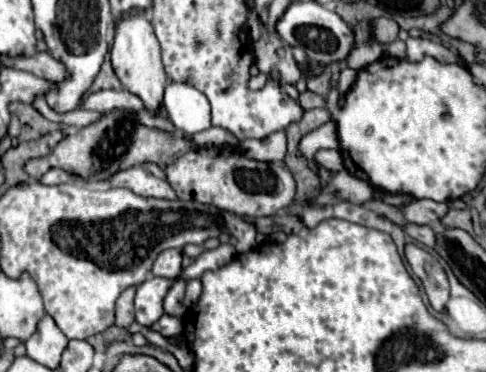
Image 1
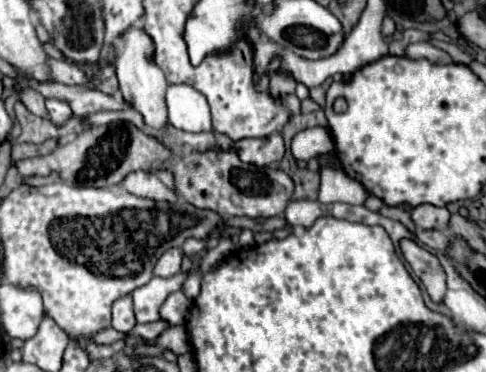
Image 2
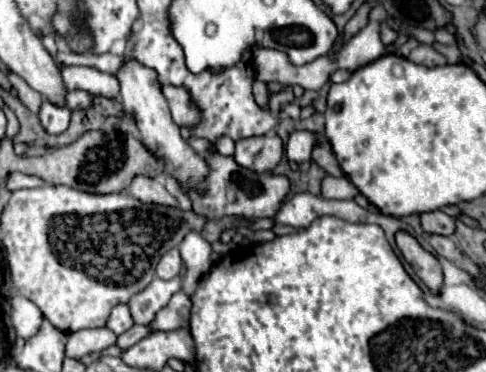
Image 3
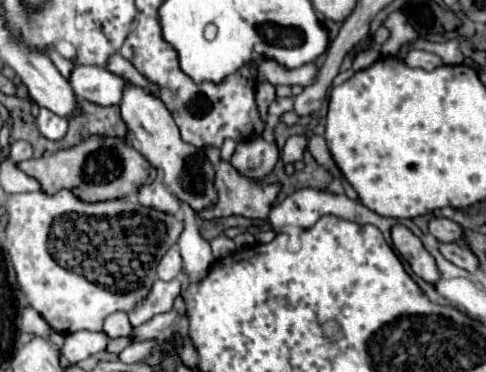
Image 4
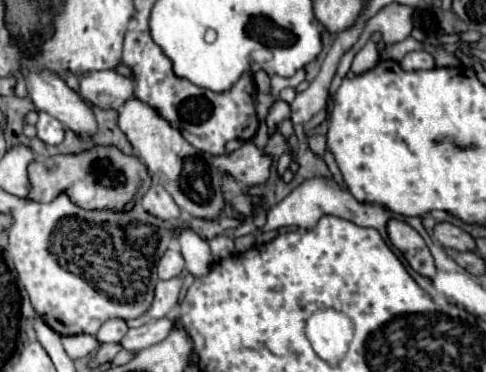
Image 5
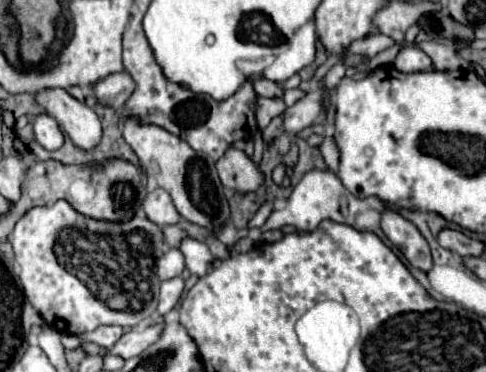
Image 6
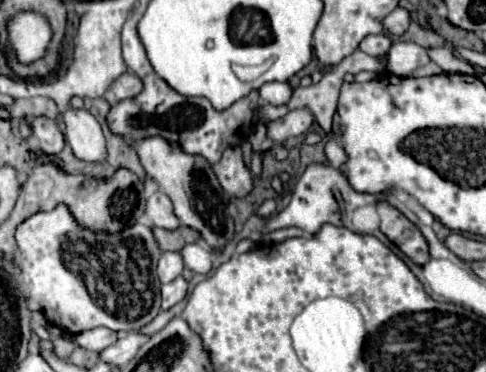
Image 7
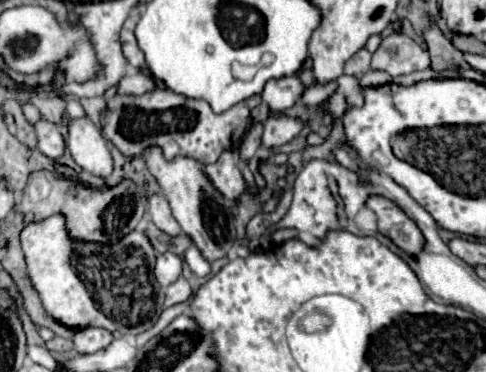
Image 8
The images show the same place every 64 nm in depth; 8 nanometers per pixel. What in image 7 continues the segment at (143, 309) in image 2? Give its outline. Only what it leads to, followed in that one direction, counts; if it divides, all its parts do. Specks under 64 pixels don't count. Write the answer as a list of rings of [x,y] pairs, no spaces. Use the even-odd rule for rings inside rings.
[[[182,276],[164,284],[162,286],[162,310],[168,310],[174,304],[178,304],[180,300],[184,300],[186,292],[188,292],[188,282]]]

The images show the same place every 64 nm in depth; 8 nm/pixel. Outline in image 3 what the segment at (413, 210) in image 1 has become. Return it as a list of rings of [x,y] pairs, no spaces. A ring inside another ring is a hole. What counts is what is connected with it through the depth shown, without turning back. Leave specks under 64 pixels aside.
[[[440,210],[422,214],[422,228],[428,234],[440,234],[440,236],[452,236],[456,232],[456,220]]]

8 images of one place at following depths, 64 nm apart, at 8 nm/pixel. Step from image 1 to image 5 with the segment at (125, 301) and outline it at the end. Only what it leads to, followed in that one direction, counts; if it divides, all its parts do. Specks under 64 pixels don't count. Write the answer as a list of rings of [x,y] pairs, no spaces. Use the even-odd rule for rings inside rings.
[[[108,320],[108,324],[102,324],[102,328],[94,334],[94,338],[100,344],[114,344],[114,342],[120,342],[126,332],[128,332],[128,326],[124,320]]]

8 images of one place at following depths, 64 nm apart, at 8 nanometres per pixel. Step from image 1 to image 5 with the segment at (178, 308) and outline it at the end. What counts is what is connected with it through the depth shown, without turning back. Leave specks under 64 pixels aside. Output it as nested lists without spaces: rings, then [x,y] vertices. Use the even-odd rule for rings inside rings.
[[[160,318],[156,322],[144,324],[140,328],[130,328],[120,344],[128,352],[140,352],[140,350],[164,340],[168,336],[168,332],[172,330],[172,326],[174,326],[174,322],[170,322],[168,318]]]

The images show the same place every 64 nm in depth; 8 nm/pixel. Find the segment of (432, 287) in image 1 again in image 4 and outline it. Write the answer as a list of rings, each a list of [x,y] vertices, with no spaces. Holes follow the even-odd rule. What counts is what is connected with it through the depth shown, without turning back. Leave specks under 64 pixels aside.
[[[394,224],[392,226],[392,242],[394,242],[396,250],[404,256],[404,260],[412,266],[416,276],[420,276],[422,280],[426,280],[430,284],[434,284],[440,278],[434,258],[424,248],[422,240],[410,228],[406,228],[402,224]]]

